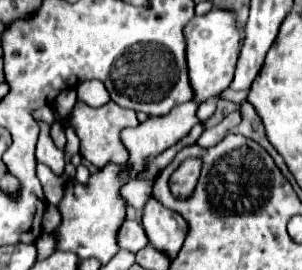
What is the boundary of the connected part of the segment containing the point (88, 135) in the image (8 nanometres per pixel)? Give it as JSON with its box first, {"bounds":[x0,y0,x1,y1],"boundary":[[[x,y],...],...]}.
{"bounds":[68,102,140,168],"boundary":[[[76,102],[68,122],[76,128],[76,134],[80,138],[80,152],[82,152],[82,156],[88,162],[92,162],[96,168],[104,168],[110,160],[116,162],[116,164],[124,164],[126,158],[128,158],[128,152],[124,150],[124,146],[120,142],[120,130],[126,128],[126,126],[140,124],[134,110],[120,108],[114,102],[108,102],[108,104],[100,106],[100,108],[92,108],[92,106],[84,104],[84,102]]]}

